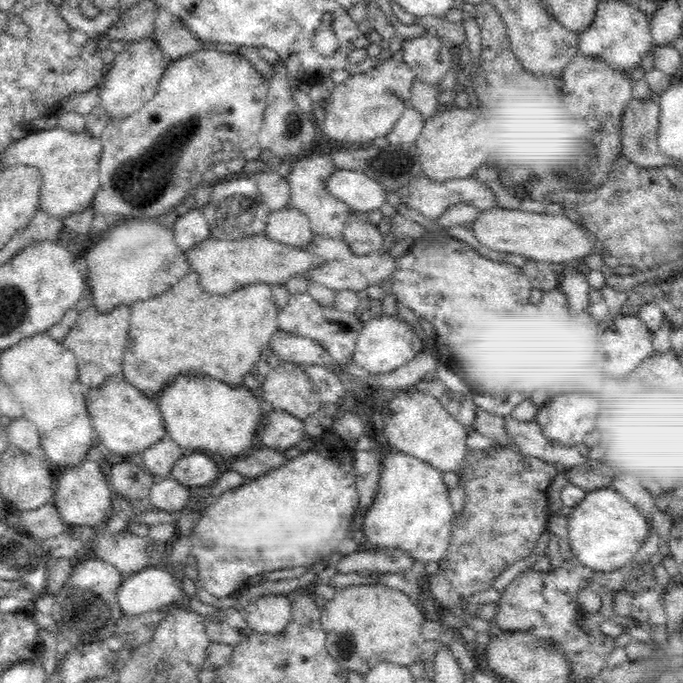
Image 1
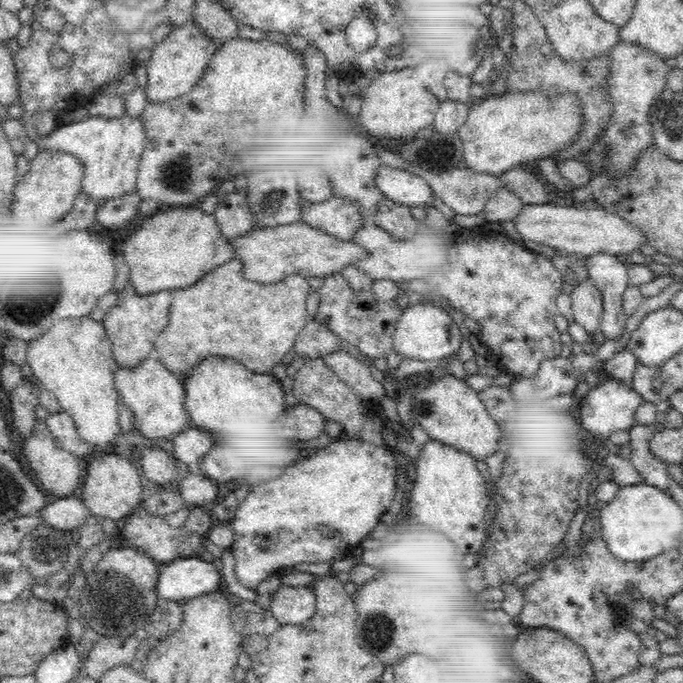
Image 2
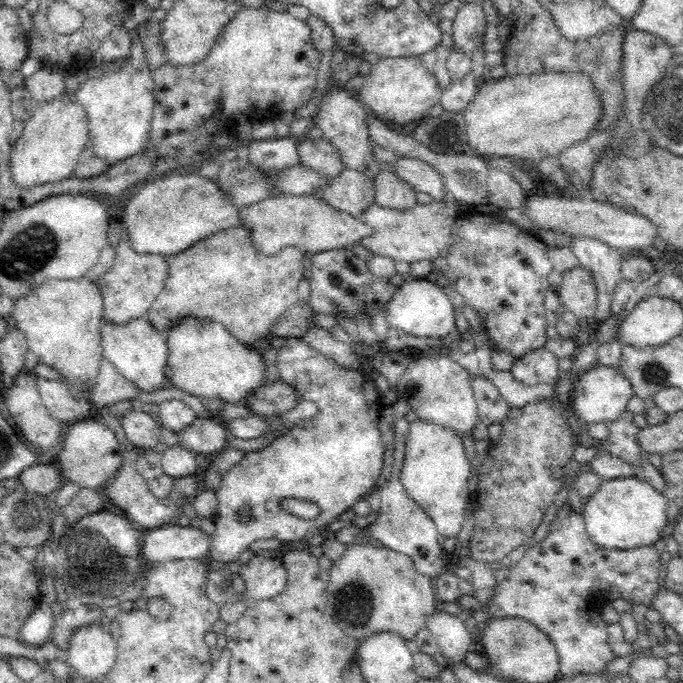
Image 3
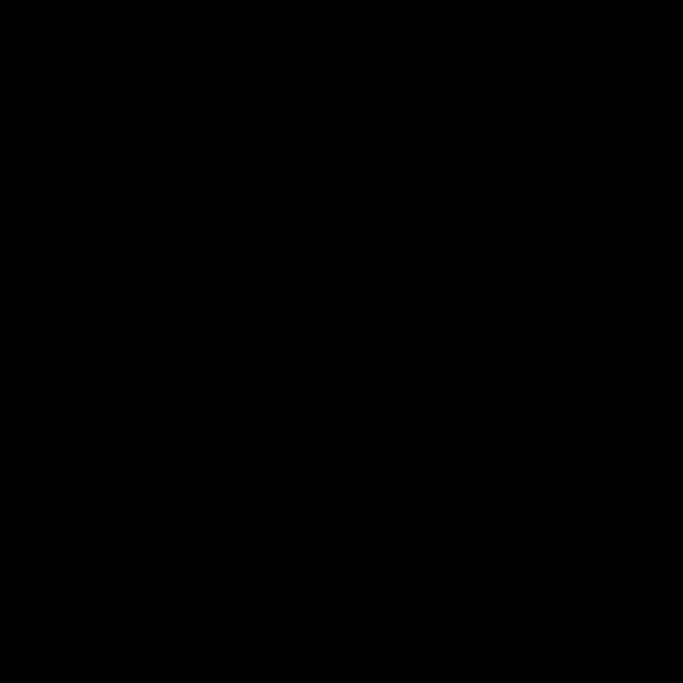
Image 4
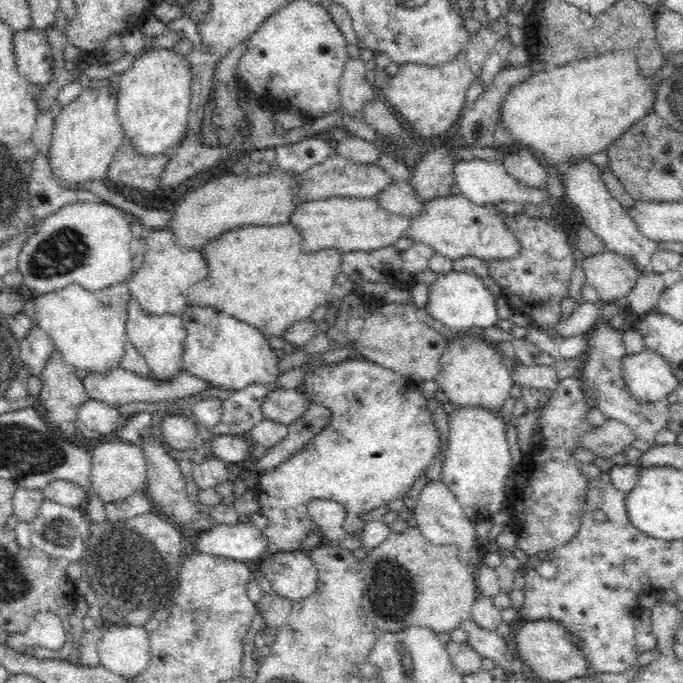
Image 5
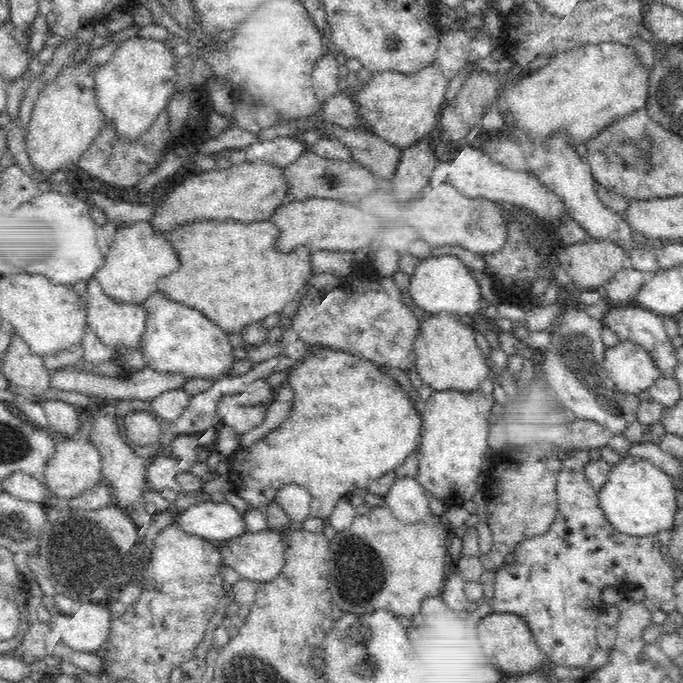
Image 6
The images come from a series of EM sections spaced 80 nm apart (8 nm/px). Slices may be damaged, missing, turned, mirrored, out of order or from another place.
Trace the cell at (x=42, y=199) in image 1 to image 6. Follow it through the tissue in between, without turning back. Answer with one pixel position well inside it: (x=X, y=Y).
(x=133, y=89)

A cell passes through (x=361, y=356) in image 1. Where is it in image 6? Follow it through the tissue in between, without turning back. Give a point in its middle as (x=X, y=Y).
(x=441, y=284)

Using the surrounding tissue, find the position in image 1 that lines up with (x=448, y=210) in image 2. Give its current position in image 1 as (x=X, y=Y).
(x=413, y=214)

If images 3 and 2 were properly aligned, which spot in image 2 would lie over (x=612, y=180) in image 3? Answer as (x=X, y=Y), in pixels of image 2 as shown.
(x=615, y=187)

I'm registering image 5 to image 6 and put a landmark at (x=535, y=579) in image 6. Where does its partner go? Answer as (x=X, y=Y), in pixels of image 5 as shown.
(x=568, y=584)

